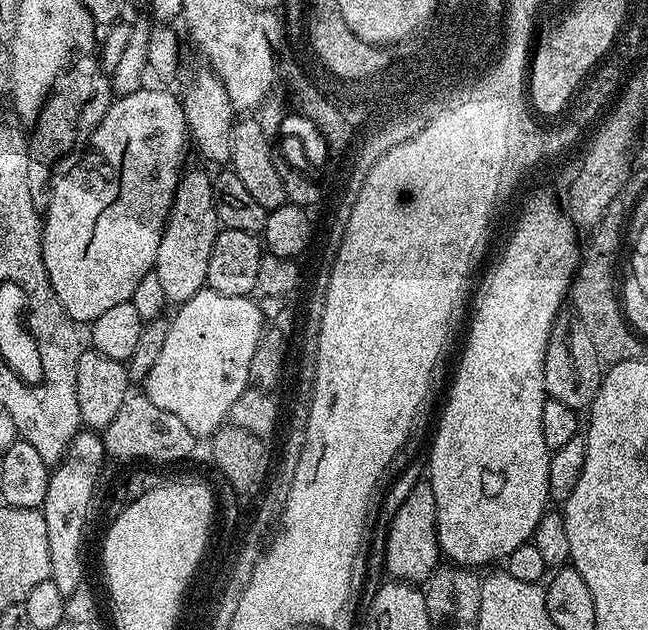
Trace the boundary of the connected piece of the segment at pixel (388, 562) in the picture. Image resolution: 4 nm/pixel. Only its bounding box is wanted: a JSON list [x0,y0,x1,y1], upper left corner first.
[384,483,442,582]

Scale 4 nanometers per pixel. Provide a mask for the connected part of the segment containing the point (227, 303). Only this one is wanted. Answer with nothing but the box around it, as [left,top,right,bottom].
[142,287,266,437]

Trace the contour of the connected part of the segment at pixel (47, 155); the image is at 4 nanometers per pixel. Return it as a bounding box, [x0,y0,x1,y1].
[28,54,112,214]

